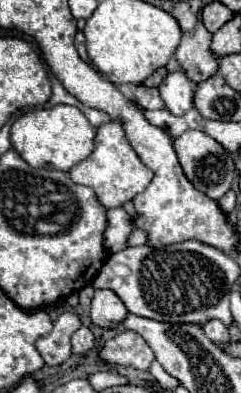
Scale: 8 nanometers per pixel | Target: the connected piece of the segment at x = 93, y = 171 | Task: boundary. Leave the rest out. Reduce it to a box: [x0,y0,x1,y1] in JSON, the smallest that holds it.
[68,120,154,208]

